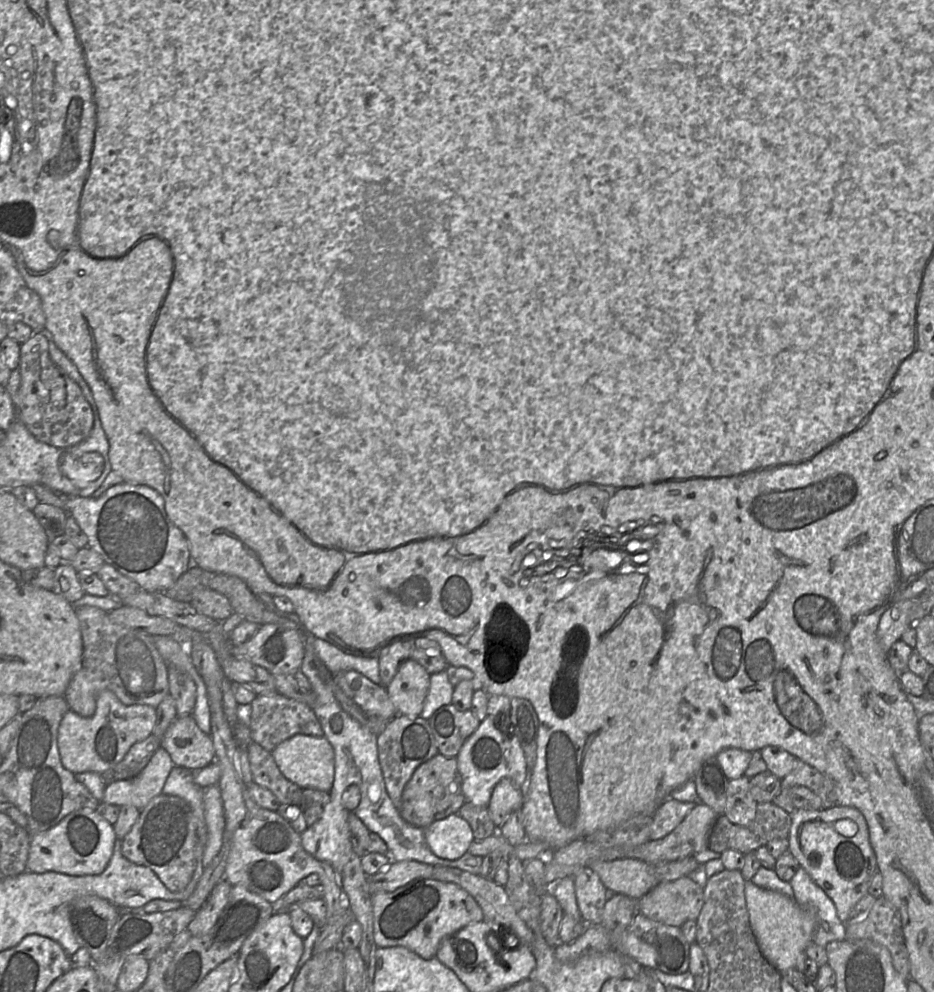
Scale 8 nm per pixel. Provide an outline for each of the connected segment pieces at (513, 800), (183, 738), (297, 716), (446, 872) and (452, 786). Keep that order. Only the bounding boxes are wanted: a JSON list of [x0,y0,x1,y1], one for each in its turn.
[[488,779,523,828],[160,715,215,770],[250,694,324,752],[433,866,535,947],[400,754,466,828]]

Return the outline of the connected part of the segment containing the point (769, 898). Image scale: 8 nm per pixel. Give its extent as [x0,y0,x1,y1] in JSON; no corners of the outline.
[745,880,814,972]

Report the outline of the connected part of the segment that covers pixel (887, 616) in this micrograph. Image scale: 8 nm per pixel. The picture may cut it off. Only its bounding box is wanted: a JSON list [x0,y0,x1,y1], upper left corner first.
[877,598,917,653]

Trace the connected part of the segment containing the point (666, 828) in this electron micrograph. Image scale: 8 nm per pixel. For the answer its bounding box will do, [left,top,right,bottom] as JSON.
[649,798,703,841]

